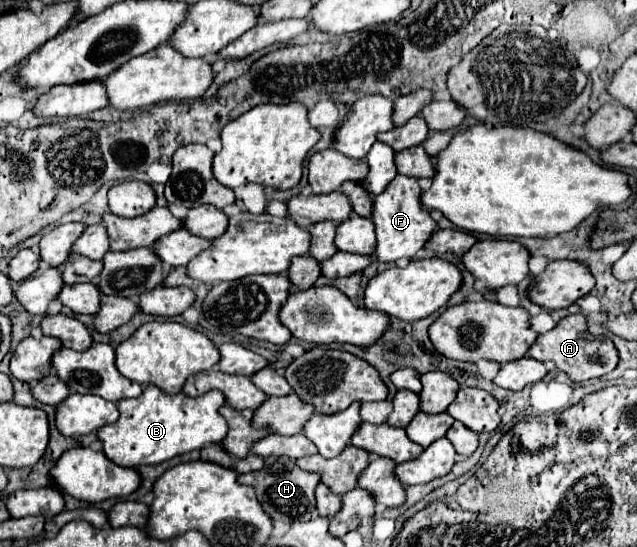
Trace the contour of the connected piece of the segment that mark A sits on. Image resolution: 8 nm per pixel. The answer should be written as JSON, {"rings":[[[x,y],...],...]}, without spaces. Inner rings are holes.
{"rings":[[[580,312],[566,316],[556,324],[556,328],[552,328],[546,334],[540,334],[538,340],[532,344],[532,348],[528,350],[528,354],[540,362],[554,364],[558,370],[566,372],[572,382],[586,382],[604,376],[618,366],[618,350],[614,342],[608,336],[594,338],[592,334],[588,334],[586,316],[582,316]]]}

